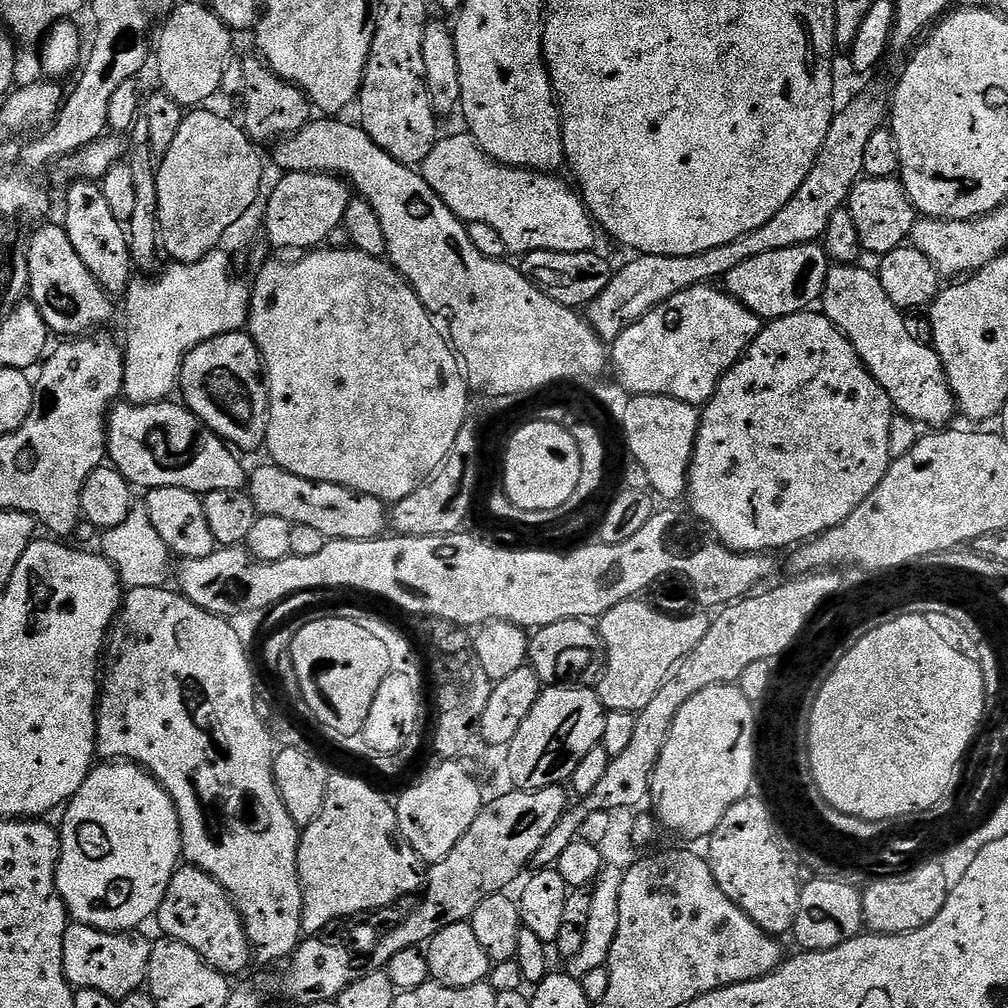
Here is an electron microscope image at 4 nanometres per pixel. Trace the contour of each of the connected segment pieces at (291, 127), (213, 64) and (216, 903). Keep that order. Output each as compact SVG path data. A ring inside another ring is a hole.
M263 59L248 60L244 64L244 120L242 127L253 141L279 141L302 130L314 116L314 108L307 96L294 84L276 75Z
M203 2L177 3L163 21L160 41L154 44L154 64L160 67L159 87L181 106L204 106L220 88L228 59L232 56L234 33Z
M177 867L166 898L158 913L160 928L169 940L177 940L194 950L212 968L217 968L229 978L235 978L251 961L254 949L244 932L244 920L232 903L227 890L213 876L207 876L200 868Z

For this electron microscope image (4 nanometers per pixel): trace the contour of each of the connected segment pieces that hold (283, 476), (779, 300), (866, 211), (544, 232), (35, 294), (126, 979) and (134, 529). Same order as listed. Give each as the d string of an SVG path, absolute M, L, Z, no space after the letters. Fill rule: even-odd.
M265 462L256 472L253 471L246 491L260 516L286 518L286 522L291 524L311 526L313 530L319 530L323 534L325 541L379 540L381 536L385 535L390 524L390 512L385 501L361 492L354 492L350 488L343 488L337 484L318 484L316 481L307 480L298 474L290 474L285 468L277 468L271 462Z
M819 243L799 244L758 254L758 258L750 258L734 266L730 274L722 277L722 288L755 316L759 316L761 321L771 322L809 311L823 293L829 267L828 254Z
M861 178L857 180L848 196L846 207L848 213L854 218L861 249L865 253L873 252L876 258L881 258L903 245L911 237L912 228L918 219L915 206L910 202L903 184L896 178L887 180Z
M463 134L464 136L448 136L437 139L436 143L432 145L430 154L424 159L422 165L423 178L427 184L432 188L436 195L442 198L442 202L462 221L468 224L474 222L482 222L486 226L494 226L496 235L499 236L500 241L504 244L505 249L509 253L520 252L519 254L527 254L529 252L537 252L538 250L550 250L551 252L591 252L597 247L596 236L598 237L598 228L591 216L588 214L587 208L584 206L583 200L571 187L567 188L562 181L559 180L559 175L549 174L547 172L533 172L530 168L509 168L500 164L492 157L487 156L481 148L476 145L476 141L472 139L471 135Z
M41 223L28 241L28 292L32 303L38 306L49 333L56 335L57 332L58 335L64 336L60 338L80 338L99 329L96 328L99 324L104 324L111 318L114 300L104 292L94 274L87 269L86 263L82 262L82 258L71 245L67 230L59 223L48 223Z
M69 923L64 935L64 976L73 989L89 988L106 994L114 1001L125 1000L130 994L141 991L148 979L150 954L153 941L147 940L136 930L126 932L103 932L100 928L91 928L88 924Z
M143 506L133 507L126 522L122 522L122 526L107 529L99 537L99 544L99 551L115 566L120 583L125 589L162 588L169 583L168 575L171 572L173 575L174 557L169 552L166 542L162 542L158 530L154 530L148 512Z

